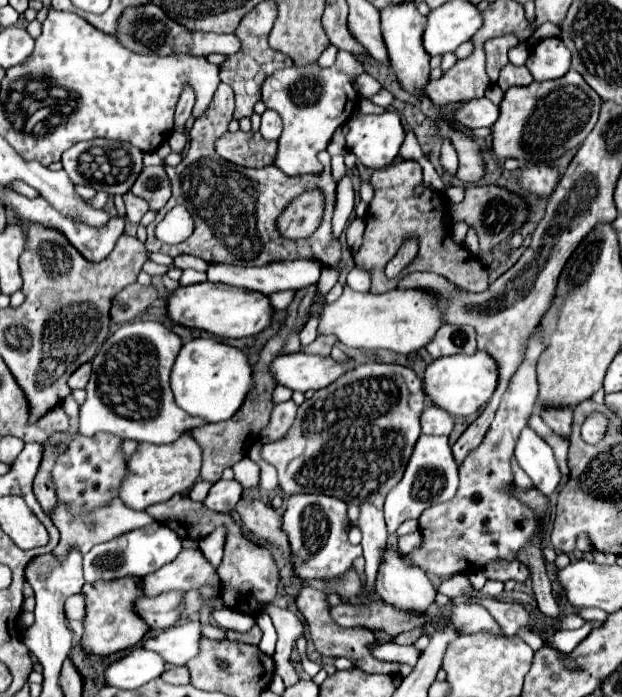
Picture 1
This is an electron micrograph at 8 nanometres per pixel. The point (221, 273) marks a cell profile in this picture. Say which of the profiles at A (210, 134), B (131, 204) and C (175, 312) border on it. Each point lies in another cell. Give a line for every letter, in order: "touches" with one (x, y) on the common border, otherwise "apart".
A: touches (268, 263)
B: apart
C: touches (237, 287)

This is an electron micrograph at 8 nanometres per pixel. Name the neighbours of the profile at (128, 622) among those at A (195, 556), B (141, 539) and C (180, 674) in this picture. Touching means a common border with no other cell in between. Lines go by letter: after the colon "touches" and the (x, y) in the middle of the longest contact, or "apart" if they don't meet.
A: touches (141, 586)
B: touches (113, 580)
C: apart

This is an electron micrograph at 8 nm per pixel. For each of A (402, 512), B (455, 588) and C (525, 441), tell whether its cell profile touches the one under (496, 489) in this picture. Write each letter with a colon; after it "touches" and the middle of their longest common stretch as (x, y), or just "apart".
A: touches (449, 499)
B: touches (453, 575)
C: touches (517, 439)

